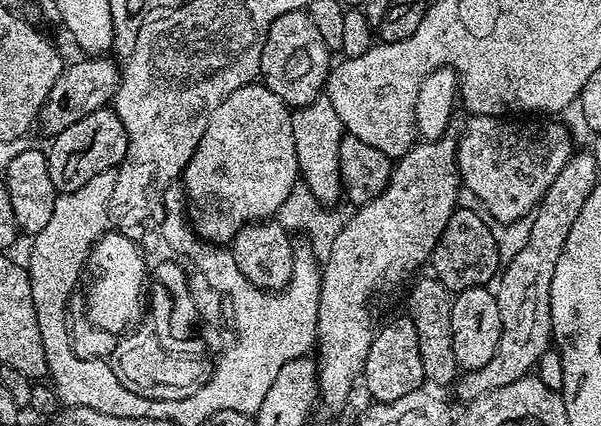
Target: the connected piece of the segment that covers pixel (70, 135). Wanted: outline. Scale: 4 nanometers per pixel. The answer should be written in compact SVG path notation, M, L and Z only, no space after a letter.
M107 106L92 110L92 114L88 114L88 118L80 118L80 122L72 122L68 130L59 132L49 143L50 148L46 152L48 174L52 174L52 186L61 194L80 190L80 186L96 178L96 174L117 169L126 157L130 139L113 107Z

